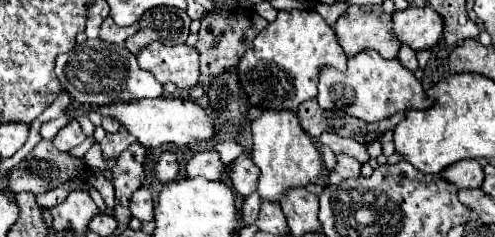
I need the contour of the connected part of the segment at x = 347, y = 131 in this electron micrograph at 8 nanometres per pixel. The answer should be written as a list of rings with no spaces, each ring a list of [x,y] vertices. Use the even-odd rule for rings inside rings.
[[[310,100],[302,104],[302,108],[298,108],[296,114],[298,114],[302,130],[314,138],[318,138],[322,132],[334,132],[346,138],[354,138],[356,142],[370,144],[378,138],[378,130],[380,134],[392,130],[402,120],[404,112],[396,112],[390,118],[380,120],[380,124],[378,122],[368,124],[342,110],[324,110],[318,106],[316,100]]]

